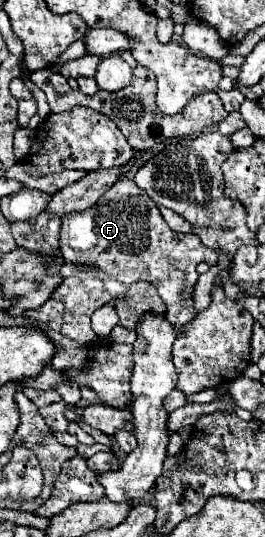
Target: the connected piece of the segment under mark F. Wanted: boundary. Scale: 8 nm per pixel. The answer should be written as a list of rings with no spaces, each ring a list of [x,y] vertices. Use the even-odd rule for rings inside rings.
[[[128,178],[118,180],[118,184],[114,184],[114,188],[110,188],[92,208],[62,216],[60,250],[66,260],[94,264],[126,286],[138,280],[156,284],[160,298],[166,304],[166,318],[176,326],[182,326],[196,316],[194,302],[190,298],[180,298],[182,292],[192,292],[198,280],[196,266],[200,262],[218,264],[218,254],[212,248],[206,248],[198,236],[172,232],[152,198]]]

